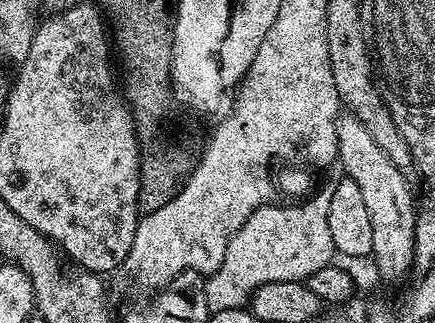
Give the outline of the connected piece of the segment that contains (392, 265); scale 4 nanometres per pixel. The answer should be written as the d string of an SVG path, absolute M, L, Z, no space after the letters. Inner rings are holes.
M350 115L340 116L337 123L337 151L339 152L337 161L341 166L342 172L357 187L361 187L361 196L365 207L369 210L369 223L373 227L373 247L371 257L375 261L375 269L387 281L402 282L410 274L411 264L415 258L415 214L417 212L416 198L411 198L411 189L407 186L408 174L402 169L398 169L389 155L377 147L377 139L369 135L365 123L361 123Z

